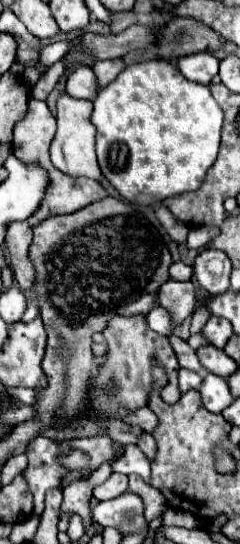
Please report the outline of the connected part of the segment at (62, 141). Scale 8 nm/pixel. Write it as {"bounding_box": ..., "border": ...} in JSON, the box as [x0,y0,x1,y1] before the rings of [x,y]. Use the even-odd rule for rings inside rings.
{"bounding_box":[51,94,105,184],"border":[[[67,94],[57,100],[57,134],[51,142],[51,162],[69,176],[87,176],[103,184],[105,176],[99,172],[95,156],[95,126],[91,124],[91,112],[93,104],[89,100],[75,100]]]}

